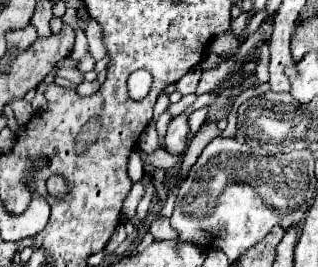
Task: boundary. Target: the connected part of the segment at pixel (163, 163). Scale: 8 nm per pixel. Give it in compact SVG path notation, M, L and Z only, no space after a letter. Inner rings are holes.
M158 148L158 150L156 150L152 156L146 156L146 154L142 152L142 160L144 160L144 162L150 162L150 164L154 164L156 168L170 170L170 168L172 168L176 163L181 161L181 156L172 155L163 148Z

